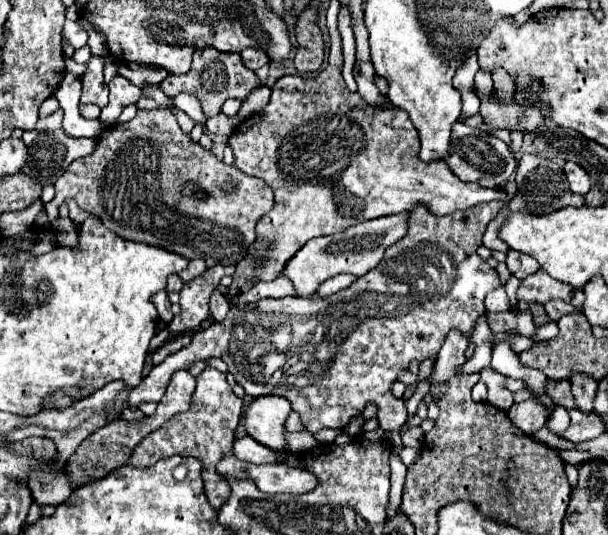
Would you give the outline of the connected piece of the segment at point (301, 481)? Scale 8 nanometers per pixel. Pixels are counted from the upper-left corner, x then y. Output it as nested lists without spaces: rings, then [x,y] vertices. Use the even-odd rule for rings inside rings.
[[[230,454],[222,464],[218,464],[218,470],[226,476],[238,478],[238,480],[252,480],[262,492],[288,492],[288,494],[302,494],[314,490],[316,482],[314,474],[292,468],[286,464],[250,464],[238,460],[234,454]]]

